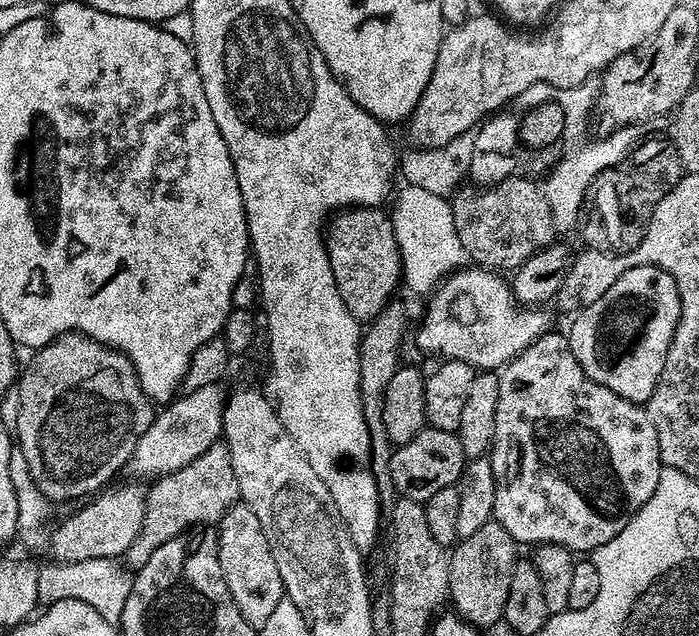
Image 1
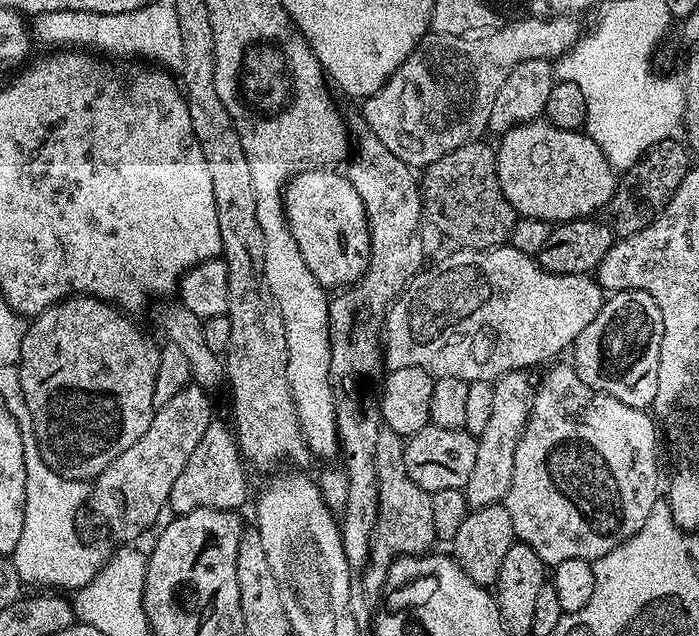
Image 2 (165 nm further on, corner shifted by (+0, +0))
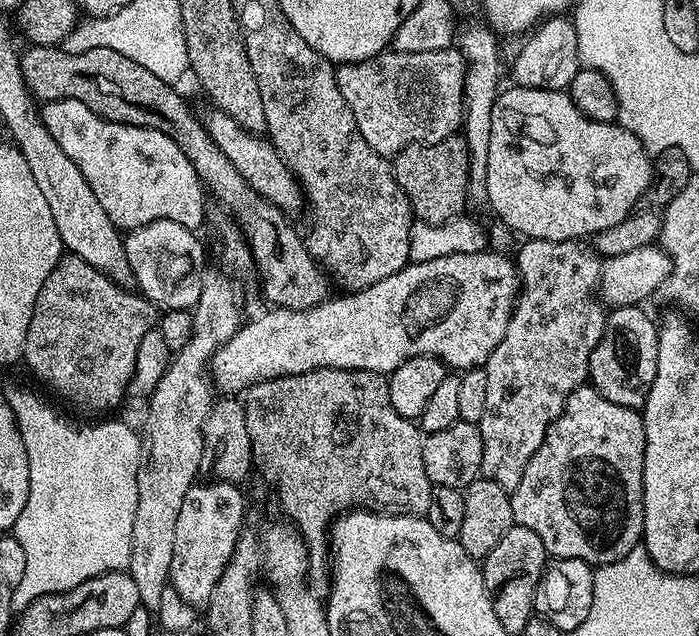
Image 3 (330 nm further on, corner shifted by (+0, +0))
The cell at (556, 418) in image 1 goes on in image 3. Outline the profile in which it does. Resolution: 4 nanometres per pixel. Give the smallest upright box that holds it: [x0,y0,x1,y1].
[510,386,645,566]

